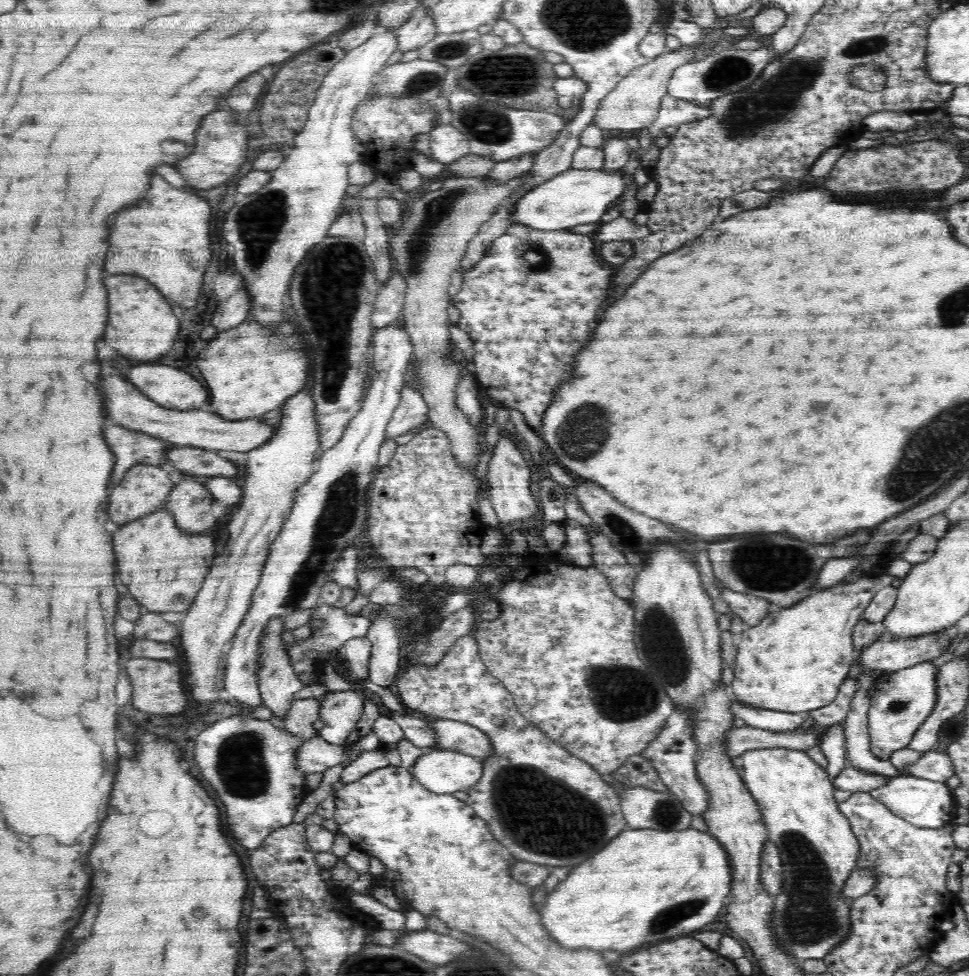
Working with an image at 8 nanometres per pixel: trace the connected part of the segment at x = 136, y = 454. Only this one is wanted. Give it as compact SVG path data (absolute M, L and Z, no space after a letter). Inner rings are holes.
M114 422L104 424L104 440L110 446L115 458L109 482L119 483L126 471L136 463L154 466L168 463L164 456L164 448L168 446L166 442L160 442L146 434L124 430Z

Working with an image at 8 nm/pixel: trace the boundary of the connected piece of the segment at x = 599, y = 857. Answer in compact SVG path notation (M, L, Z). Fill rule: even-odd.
M688 827L686 830L677 831L626 828L620 833L620 836L616 836L616 838L614 838L608 846L604 846L598 854L594 854L590 860L586 860L586 862L580 864L576 870L572 870L570 876L548 896L548 902L546 902L546 906L542 908L542 914L540 914L540 916L542 916L542 922L540 923L544 925L544 929L550 932L552 939L562 944L562 946L566 946L566 948L590 948L600 950L600 953L604 950L616 950L616 952L620 952L624 955L637 951L640 948L656 946L659 942L674 939L688 933L692 934L692 932L698 932L700 928L704 928L706 924L710 924L710 922L722 912L724 898L730 894L732 882L732 867L730 867L728 853L726 853L726 849L722 847L720 842L718 842L709 831L702 832L691 827Z

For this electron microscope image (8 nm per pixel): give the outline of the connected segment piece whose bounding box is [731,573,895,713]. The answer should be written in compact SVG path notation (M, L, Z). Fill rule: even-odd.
M881 573L878 577L861 578L853 583L838 582L832 587L816 590L789 608L771 610L757 626L745 627L737 638L734 682L731 684L735 700L764 710L802 713L830 704L836 698L840 684L847 680L852 664L860 657L852 639L854 626L860 622L860 616L864 615L876 593L890 586L894 578Z

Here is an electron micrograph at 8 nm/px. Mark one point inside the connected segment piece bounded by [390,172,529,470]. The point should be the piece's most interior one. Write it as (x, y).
(428, 246)

